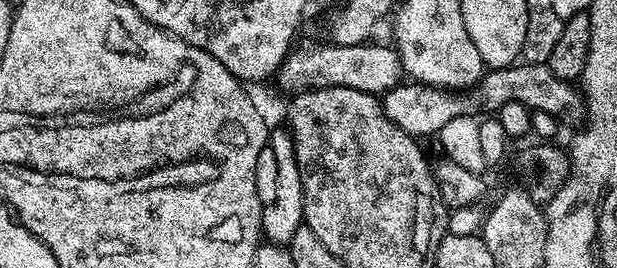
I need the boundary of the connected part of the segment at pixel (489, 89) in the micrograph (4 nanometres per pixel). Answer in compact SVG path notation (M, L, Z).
M515 64L506 66L503 70L487 69L482 75L477 87L478 106L482 110L496 112L504 104L519 102L527 106L531 112L539 110L548 112L548 116L558 119L563 127L574 126L587 117L587 100L583 91L573 82L560 80L551 72L549 65L531 66L529 64Z

